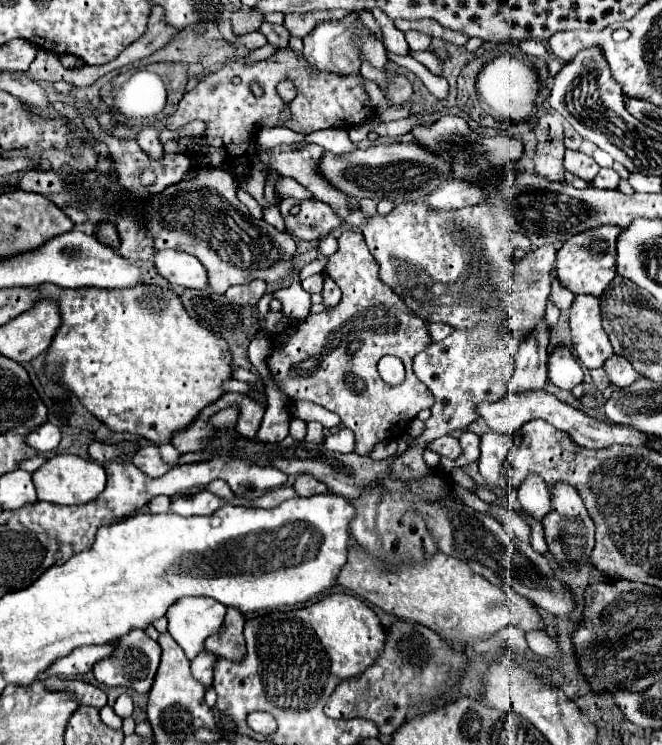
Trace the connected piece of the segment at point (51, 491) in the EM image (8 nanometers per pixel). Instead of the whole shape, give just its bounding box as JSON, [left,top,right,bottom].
[32,455,106,505]

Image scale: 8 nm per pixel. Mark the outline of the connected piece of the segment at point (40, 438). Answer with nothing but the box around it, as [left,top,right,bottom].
[26,423,60,451]

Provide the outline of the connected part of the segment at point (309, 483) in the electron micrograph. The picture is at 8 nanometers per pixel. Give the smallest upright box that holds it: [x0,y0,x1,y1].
[294,473,328,497]

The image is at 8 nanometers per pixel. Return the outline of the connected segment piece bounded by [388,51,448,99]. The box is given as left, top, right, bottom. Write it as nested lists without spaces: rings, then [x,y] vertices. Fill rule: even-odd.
[[[388,51],[388,59],[394,61],[396,65],[400,65],[400,67],[410,69],[410,71],[424,83],[424,87],[426,87],[436,99],[446,99],[446,95],[448,95],[448,81],[446,81],[444,77],[436,77],[436,75],[432,75],[422,63],[418,63],[418,61],[412,59],[410,55],[398,57],[398,55],[394,55],[394,53]]]

